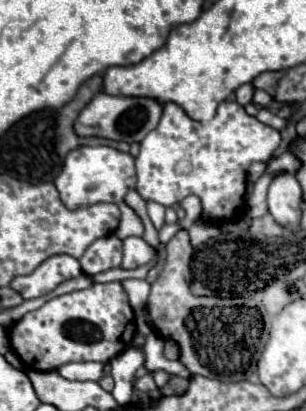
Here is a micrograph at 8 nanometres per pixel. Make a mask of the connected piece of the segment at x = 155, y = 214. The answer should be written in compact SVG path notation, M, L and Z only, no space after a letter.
M147 203L147 209L149 209L149 217L155 225L155 229L159 231L163 227L163 215L165 215L165 207L159 205L159 203Z

